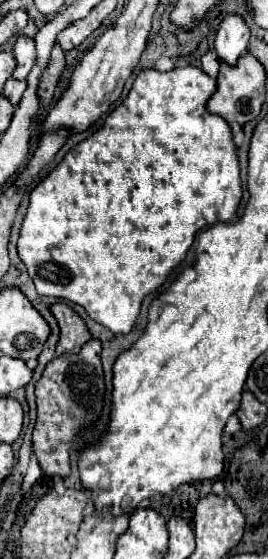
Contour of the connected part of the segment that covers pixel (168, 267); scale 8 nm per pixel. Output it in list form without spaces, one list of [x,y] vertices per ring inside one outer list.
[[[186,65],[176,67],[172,71],[160,73],[156,69],[142,69],[128,93],[128,97],[104,119],[102,127],[94,131],[88,139],[78,143],[68,151],[68,155],[62,159],[62,163],[44,179],[40,181],[32,193],[26,217],[20,225],[20,237],[18,237],[18,255],[26,265],[28,275],[32,277],[36,291],[44,297],[58,297],[64,301],[72,301],[76,305],[82,305],[90,319],[106,325],[112,333],[128,333],[132,325],[136,323],[142,299],[156,291],[170,275],[170,271],[184,259],[186,251],[194,243],[194,235],[204,229],[210,223],[218,221],[232,221],[236,217],[238,203],[242,199],[242,185],[240,185],[240,167],[236,157],[236,147],[232,141],[230,125],[218,117],[206,111],[206,101],[216,91],[216,81],[208,77],[202,69]]]

